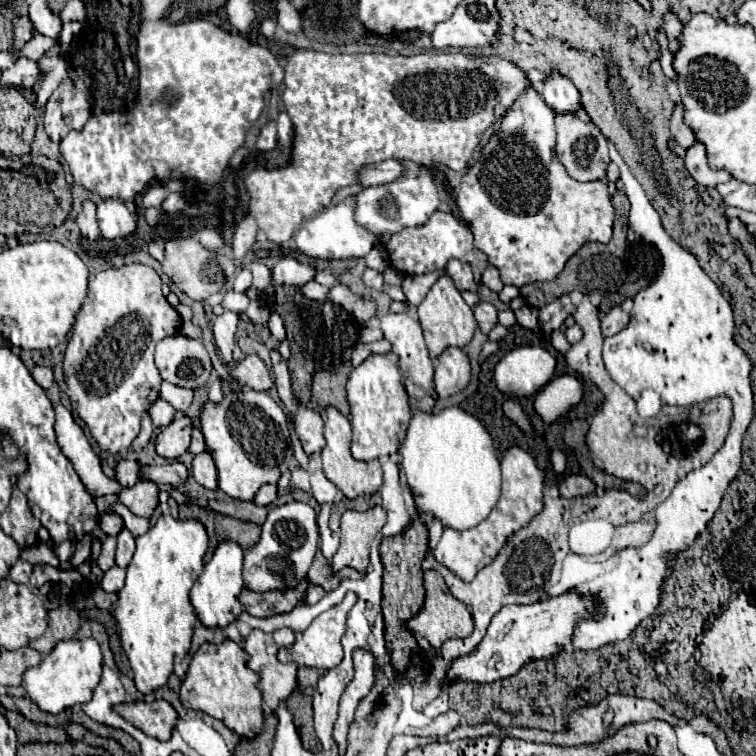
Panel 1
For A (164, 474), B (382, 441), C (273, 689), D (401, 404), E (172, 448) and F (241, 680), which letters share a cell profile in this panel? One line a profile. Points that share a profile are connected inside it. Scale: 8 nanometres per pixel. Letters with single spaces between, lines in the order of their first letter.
A
B D
C
E
F

